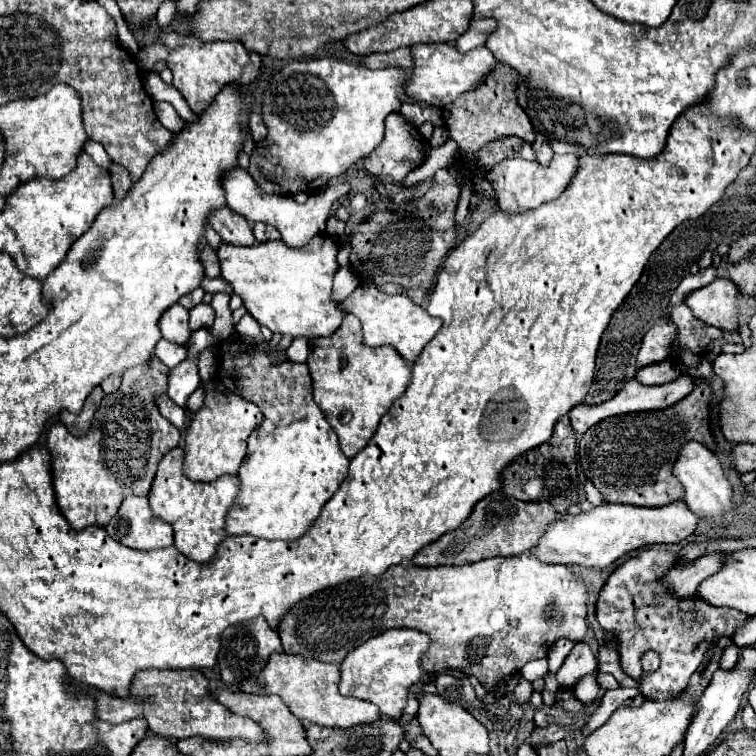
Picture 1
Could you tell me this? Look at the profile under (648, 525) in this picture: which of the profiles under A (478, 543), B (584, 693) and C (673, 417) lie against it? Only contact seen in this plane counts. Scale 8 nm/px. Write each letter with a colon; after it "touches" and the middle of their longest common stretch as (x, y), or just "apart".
A: touches (544, 530)
B: apart
C: touches (644, 506)

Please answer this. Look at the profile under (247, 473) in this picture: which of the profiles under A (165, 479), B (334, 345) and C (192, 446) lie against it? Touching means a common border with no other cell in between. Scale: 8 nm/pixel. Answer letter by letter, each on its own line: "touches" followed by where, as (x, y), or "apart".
A: touches (232, 505)
B: touches (323, 413)
C: touches (255, 428)

